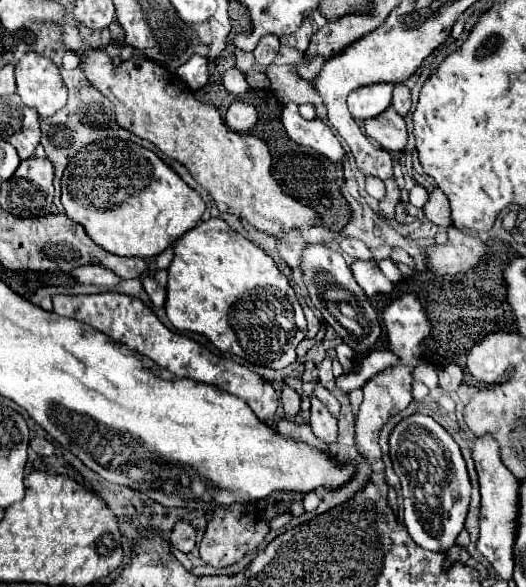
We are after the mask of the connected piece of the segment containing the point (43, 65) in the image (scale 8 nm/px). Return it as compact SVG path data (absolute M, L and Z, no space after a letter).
M24 54L18 60L18 64L16 64L16 86L18 86L18 96L22 98L22 102L30 108L36 108L40 118L52 116L54 112L58 112L66 104L66 86L62 82L58 66L52 60L42 58L38 54Z

